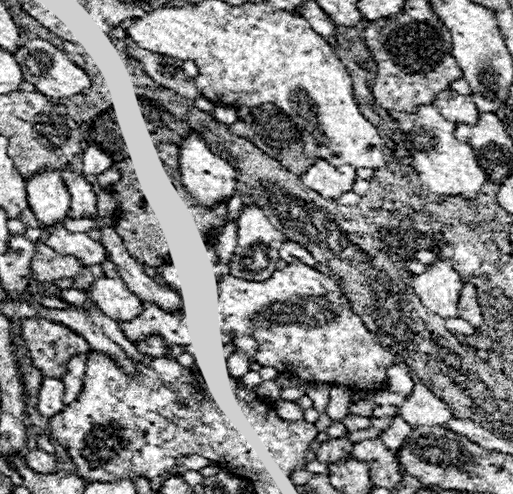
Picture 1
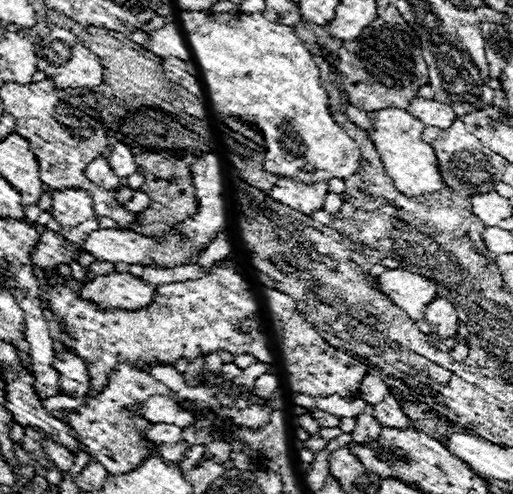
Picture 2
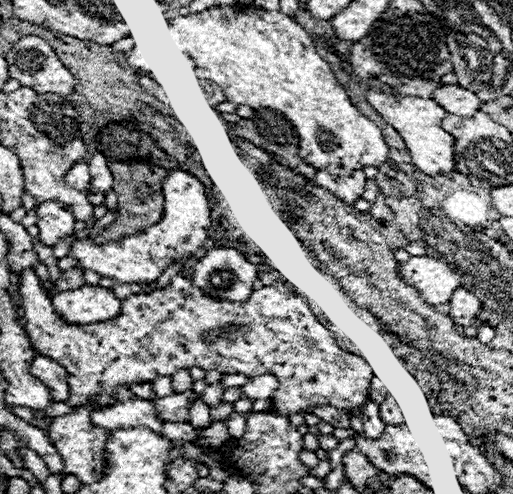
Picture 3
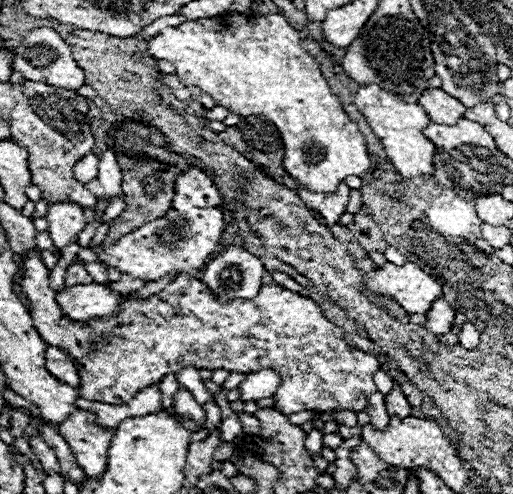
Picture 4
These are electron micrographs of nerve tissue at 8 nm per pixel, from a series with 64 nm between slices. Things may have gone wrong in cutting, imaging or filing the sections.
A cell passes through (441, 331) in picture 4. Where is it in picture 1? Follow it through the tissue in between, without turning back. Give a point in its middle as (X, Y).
(469, 307)

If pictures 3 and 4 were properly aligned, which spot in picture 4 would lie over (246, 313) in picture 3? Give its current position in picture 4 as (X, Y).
(255, 308)

